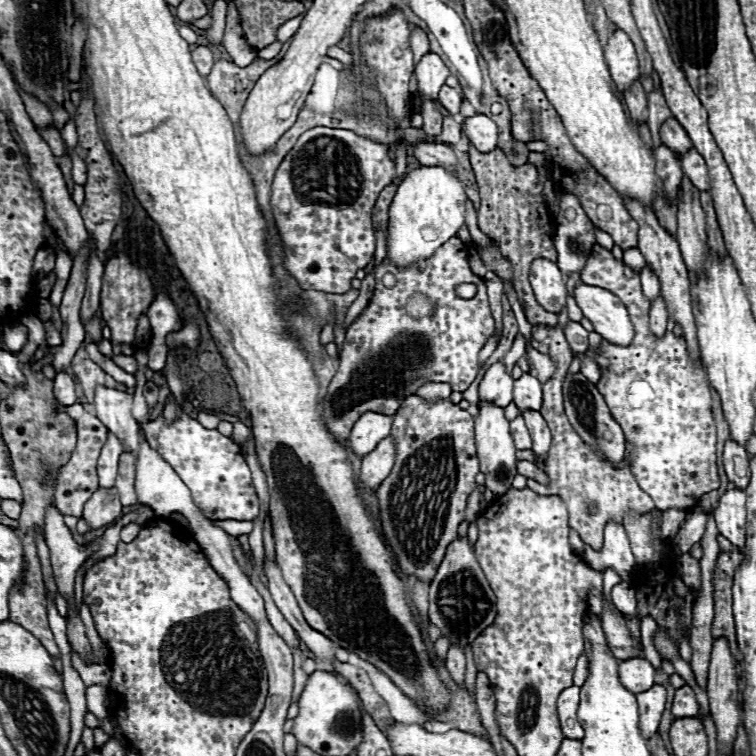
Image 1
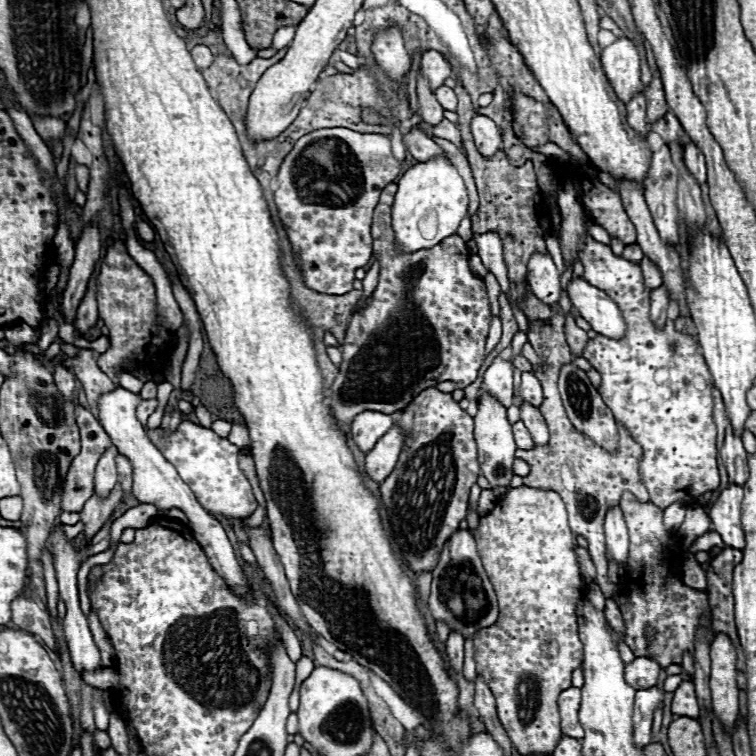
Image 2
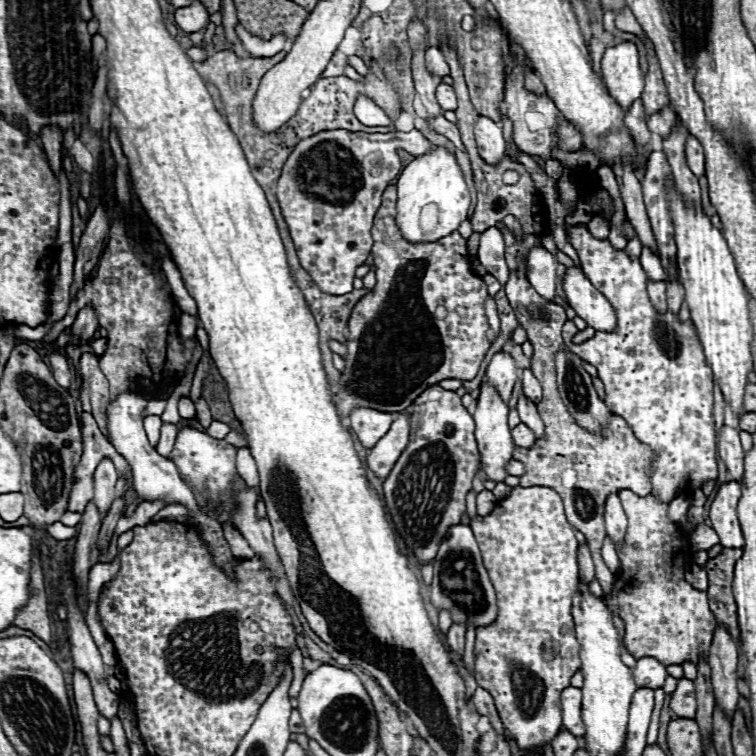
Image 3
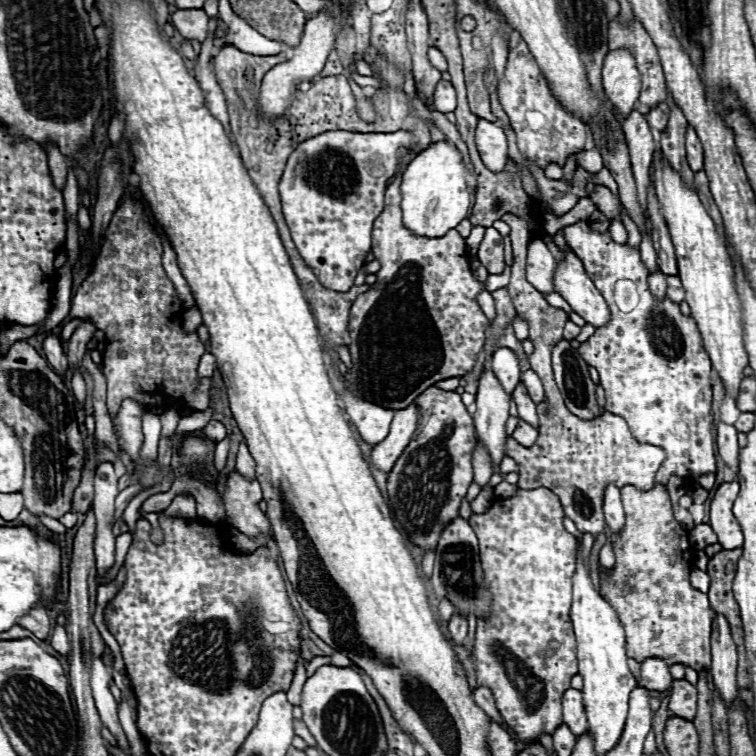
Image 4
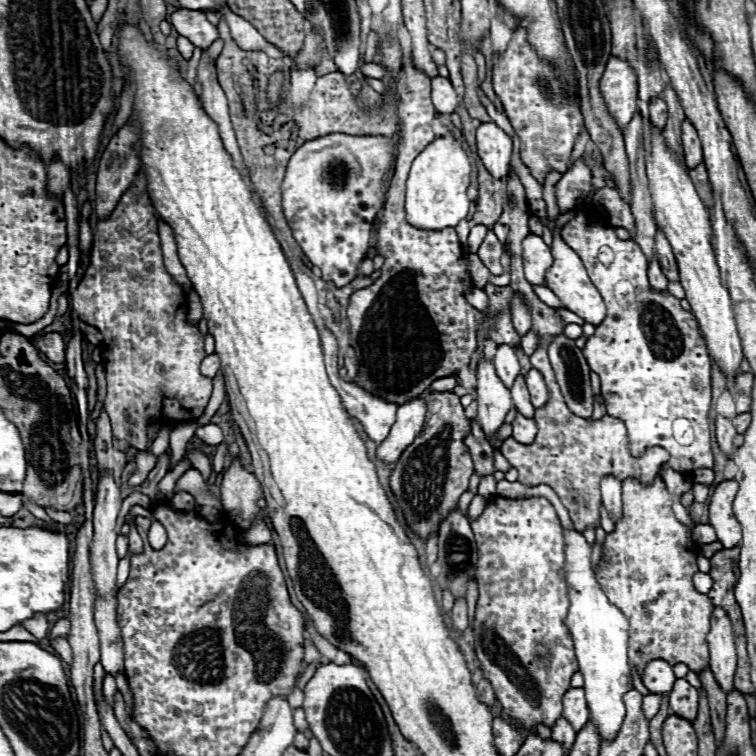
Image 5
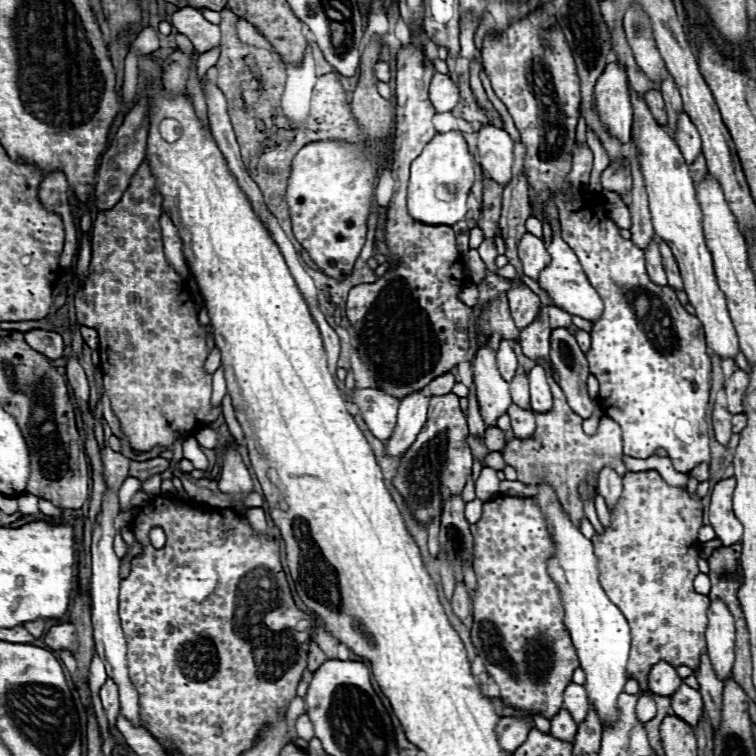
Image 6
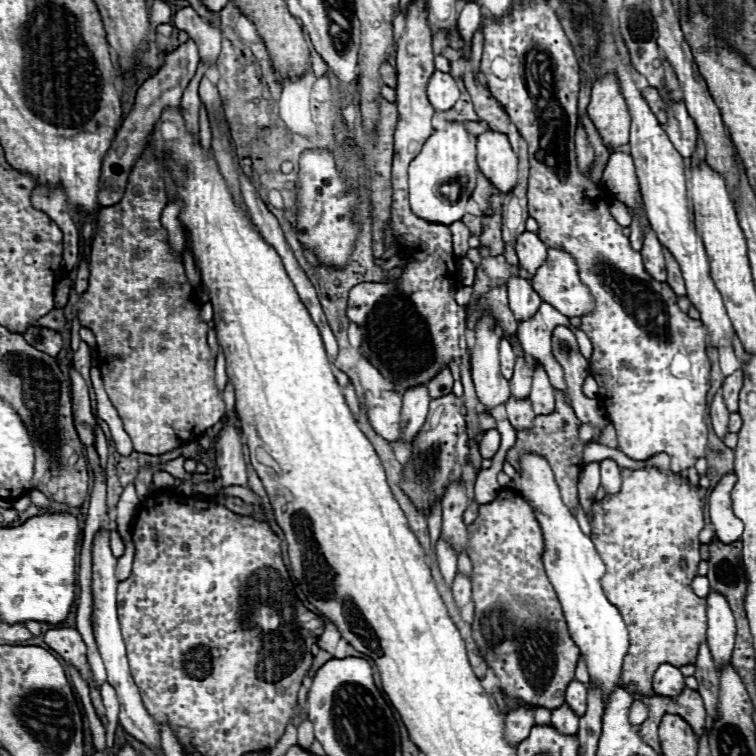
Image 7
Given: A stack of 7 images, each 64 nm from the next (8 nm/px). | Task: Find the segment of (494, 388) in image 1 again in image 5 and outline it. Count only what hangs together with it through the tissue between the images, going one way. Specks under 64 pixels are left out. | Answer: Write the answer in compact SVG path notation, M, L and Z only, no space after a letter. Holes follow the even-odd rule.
M508 344L498 346L496 356L494 356L492 362L494 362L494 368L496 368L500 380L510 388L520 374L520 366L518 366L518 358L514 354L514 348L508 346Z

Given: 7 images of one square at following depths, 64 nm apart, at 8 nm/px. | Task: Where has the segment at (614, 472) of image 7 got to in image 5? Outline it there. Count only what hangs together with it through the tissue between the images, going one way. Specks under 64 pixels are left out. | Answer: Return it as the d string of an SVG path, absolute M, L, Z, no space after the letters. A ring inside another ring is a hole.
M606 476L600 484L602 490L602 502L604 508L608 510L610 518L614 522L618 522L622 518L622 500L620 500L620 490L622 490L622 482L616 480L614 476Z

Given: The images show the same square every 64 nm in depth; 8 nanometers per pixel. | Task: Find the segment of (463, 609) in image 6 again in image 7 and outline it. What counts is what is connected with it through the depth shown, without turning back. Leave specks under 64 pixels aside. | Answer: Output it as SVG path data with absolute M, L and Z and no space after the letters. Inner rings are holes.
M456 574L454 578L454 584L452 584L452 594L454 594L454 600L456 600L456 606L462 610L464 604L470 602L470 596L472 596L472 586L470 586L470 580L464 576L464 574Z

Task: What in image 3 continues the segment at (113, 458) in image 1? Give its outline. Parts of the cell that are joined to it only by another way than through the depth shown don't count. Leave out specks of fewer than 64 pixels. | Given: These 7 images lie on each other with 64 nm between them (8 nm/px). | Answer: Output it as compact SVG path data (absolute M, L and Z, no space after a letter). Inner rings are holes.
M104 458L94 472L94 502L100 512L108 512L114 502L114 486L118 480L118 472L110 458Z

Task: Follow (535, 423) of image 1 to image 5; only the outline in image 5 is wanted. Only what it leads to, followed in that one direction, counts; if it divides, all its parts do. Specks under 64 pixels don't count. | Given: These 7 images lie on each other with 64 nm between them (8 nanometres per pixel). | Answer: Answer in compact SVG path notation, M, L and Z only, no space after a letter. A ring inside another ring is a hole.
M524 376L516 378L510 392L512 392L512 400L514 400L514 406L518 408L518 412L522 412L522 416L526 416L526 418L534 418L534 406L530 402L530 394L526 390Z

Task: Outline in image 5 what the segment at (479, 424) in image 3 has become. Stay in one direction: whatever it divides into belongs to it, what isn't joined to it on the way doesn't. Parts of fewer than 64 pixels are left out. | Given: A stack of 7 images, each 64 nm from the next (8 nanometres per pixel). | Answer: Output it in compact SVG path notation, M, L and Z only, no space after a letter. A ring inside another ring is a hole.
M480 360L478 370L478 386L476 386L476 404L478 404L478 414L476 422L484 430L486 438L492 440L496 438L500 426L504 424L504 418L508 410L512 408L512 396L510 390L502 384L502 380L496 376L494 364L488 360Z

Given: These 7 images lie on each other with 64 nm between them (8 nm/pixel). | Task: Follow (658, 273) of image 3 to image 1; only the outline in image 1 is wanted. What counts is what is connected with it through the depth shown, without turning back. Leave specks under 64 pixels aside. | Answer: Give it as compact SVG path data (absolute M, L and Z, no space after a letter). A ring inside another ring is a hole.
M644 266L642 274L640 274L640 280L642 280L642 292L644 292L644 296L646 296L650 302L654 302L654 300L658 298L658 294L660 294L658 278L654 276L654 272L652 272L648 266Z

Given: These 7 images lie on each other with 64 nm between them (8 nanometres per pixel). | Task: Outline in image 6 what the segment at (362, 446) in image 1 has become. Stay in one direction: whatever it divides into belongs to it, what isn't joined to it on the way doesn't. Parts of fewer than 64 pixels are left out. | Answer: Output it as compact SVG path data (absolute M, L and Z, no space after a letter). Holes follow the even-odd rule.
M354 388L346 400L356 406L358 414L364 418L368 430L378 440L388 440L392 436L392 430L396 426L396 412L400 406L400 400L394 396L388 396L374 388ZM352 394L358 394L358 400L352 400Z

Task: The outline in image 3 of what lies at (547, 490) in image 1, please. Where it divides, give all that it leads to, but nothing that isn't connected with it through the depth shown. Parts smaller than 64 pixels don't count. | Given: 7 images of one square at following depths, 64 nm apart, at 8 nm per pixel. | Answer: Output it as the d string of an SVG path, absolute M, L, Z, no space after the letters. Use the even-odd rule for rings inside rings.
M524 268L516 274L510 274L510 280L504 286L506 296L516 310L520 326L528 332L528 340L534 346L534 356L532 356L532 372L538 376L544 388L544 398L538 404L538 412L544 420L546 434L542 440L536 440L536 444L528 450L516 448L514 460L520 460L526 466L526 474L520 476L520 486L546 486L554 488L566 508L566 518L568 522L580 530L590 546L594 564L596 564L596 580L600 582L604 596L608 596L614 588L614 576L606 568L602 560L602 542L604 542L604 504L610 494L618 494L622 488L632 490L638 496L648 496L650 494L650 478L648 478L648 468L654 458L654 452L644 446L642 442L636 440L628 424L620 416L610 416L608 430L602 436L596 436L584 428L580 428L572 416L568 414L566 406L562 404L556 388L556 364L554 356L564 348L562 340L562 326L566 322L566 310L554 302L546 302L536 294L536 290L528 284L524 276ZM540 306L548 310L550 314L542 314ZM550 326L552 332L556 334L540 334L542 328Z

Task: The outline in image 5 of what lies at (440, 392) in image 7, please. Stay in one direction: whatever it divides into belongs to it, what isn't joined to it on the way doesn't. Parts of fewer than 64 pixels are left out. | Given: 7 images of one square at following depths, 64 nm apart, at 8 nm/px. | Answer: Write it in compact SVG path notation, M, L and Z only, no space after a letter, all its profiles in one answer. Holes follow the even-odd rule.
M446 376L446 378L442 378L442 380L436 380L436 382L430 386L430 390L450 392L450 390L454 390L454 386L456 386L456 376Z

